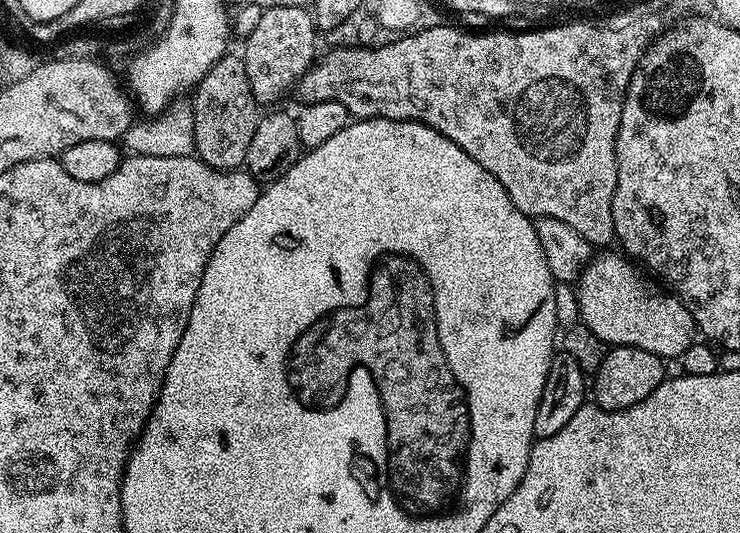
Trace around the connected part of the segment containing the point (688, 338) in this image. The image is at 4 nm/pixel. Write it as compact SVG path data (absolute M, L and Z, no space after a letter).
M608 251L593 255L574 288L584 327L606 346L625 344L661 358L681 357L698 336L690 310L675 294L659 292L631 259Z

